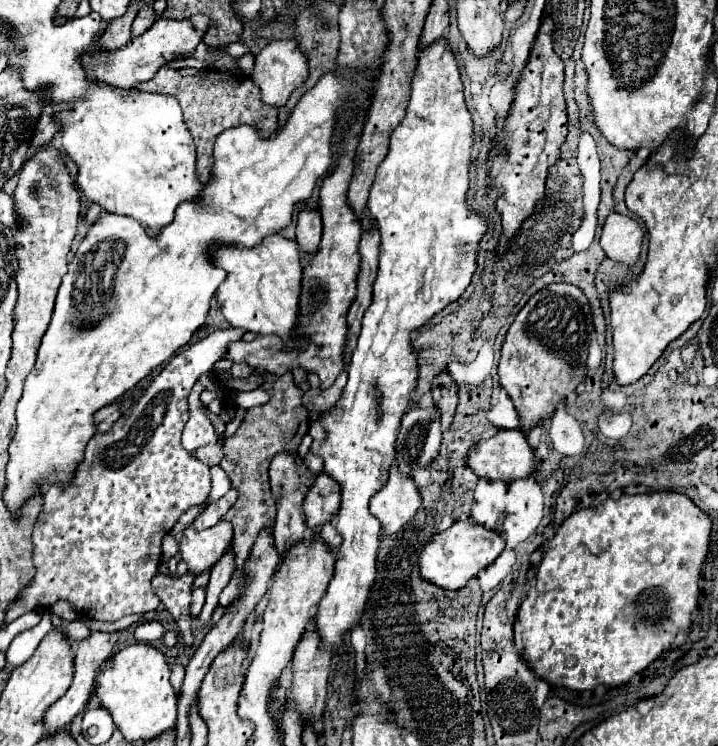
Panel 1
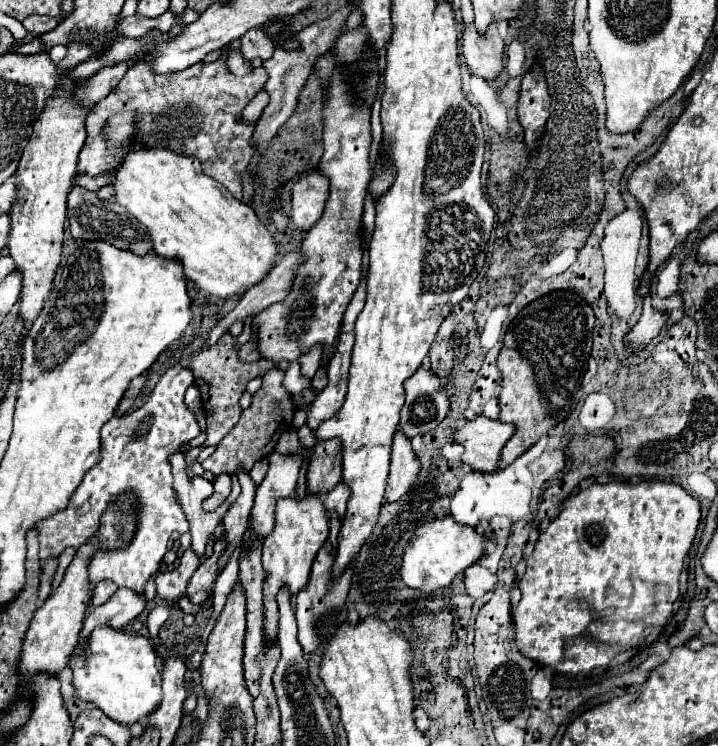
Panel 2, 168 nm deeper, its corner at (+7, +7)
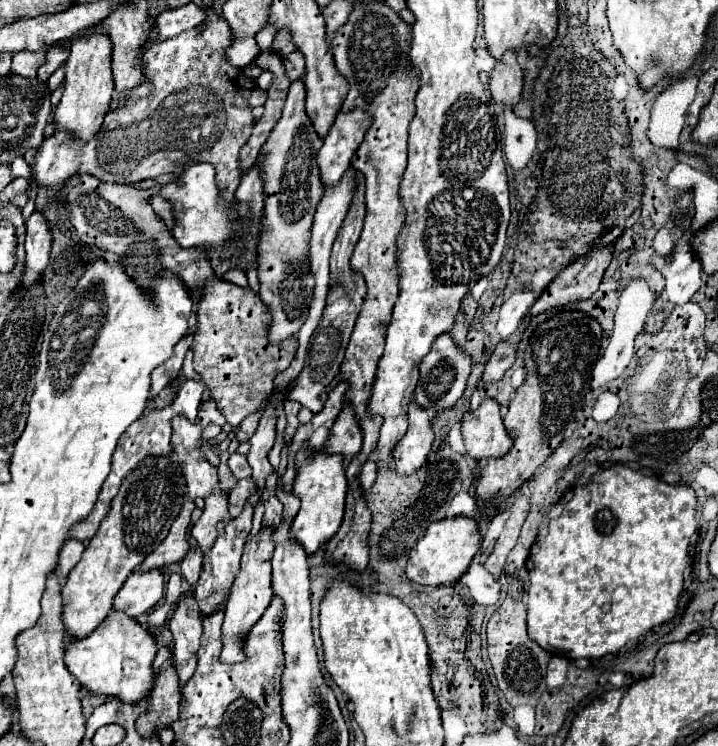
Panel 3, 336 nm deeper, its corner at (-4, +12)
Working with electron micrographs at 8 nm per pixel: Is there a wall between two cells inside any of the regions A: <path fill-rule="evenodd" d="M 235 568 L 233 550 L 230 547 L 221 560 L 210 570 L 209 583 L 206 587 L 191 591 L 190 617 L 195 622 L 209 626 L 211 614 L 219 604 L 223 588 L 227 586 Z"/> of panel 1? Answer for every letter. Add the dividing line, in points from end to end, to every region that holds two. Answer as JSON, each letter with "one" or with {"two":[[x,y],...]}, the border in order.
{"A":{"two":[[206,587],[204,603],[195,620]]}}

